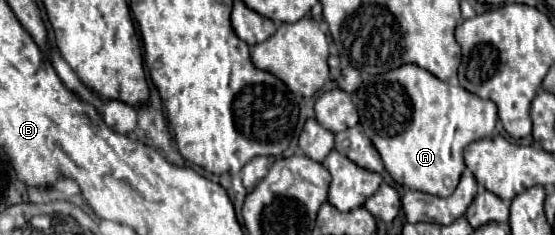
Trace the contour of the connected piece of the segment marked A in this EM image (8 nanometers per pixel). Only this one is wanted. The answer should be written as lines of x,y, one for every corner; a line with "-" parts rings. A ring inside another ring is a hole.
402,65
392,73
382,73
376,77
368,75
362,87
354,93
354,101
360,115
360,125
378,149
390,177
400,185
436,197
452,195
466,167
462,159
464,149
472,141
488,137
494,131
498,119
498,111
492,101
480,99
478,95
468,93
464,87
452,87
446,81
432,77
432,73
418,65

